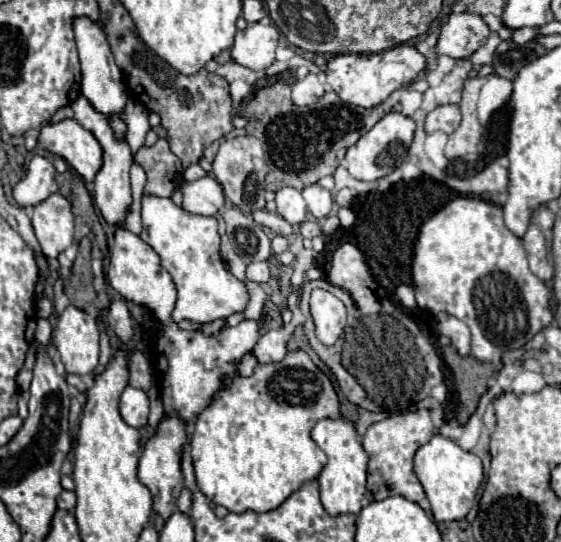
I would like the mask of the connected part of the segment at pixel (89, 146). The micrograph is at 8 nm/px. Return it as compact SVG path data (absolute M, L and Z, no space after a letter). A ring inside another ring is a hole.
M75 119L45 123L39 131L39 147L63 157L85 181L93 181L101 167L103 149L99 141Z

